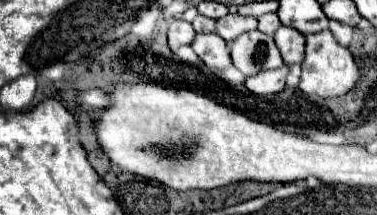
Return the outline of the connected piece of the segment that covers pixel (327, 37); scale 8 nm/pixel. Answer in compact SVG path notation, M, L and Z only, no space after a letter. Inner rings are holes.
M329 30L307 36L307 48L305 48L305 58L301 62L301 82L299 82L299 88L305 94L315 94L321 98L341 96L349 92L357 80L359 80L359 70L351 52L343 48Z

